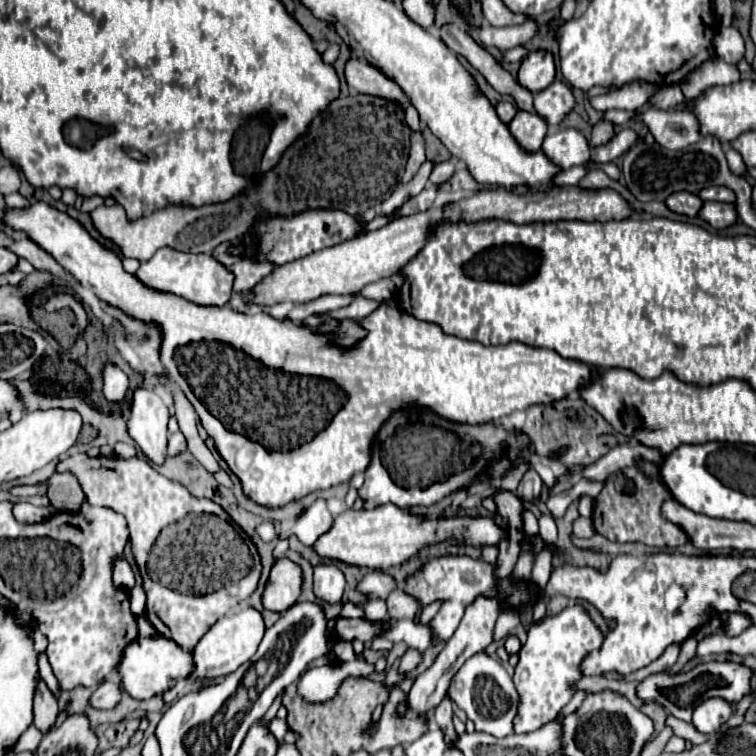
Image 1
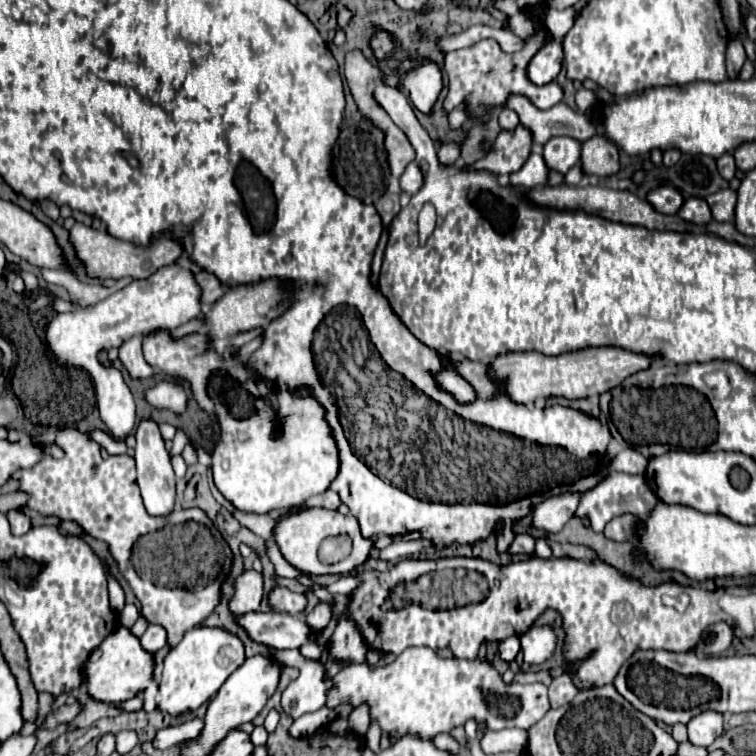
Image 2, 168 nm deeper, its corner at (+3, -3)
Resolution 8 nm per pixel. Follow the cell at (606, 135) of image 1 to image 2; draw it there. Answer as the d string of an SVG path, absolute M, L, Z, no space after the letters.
M596 134L582 144L582 170L592 176L612 176L618 172L618 148L606 136Z

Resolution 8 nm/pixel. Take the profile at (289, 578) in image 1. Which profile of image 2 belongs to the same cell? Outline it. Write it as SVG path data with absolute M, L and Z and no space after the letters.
M246 570L236 582L236 594L230 610L236 614L256 612L264 600L264 574L256 570Z

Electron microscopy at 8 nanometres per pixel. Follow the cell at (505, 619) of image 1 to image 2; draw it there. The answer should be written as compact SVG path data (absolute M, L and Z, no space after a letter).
M406 648L392 664L370 668L368 664L350 664L340 674L334 676L334 688L328 694L326 706L334 708L342 702L350 702L352 706L358 706L362 702L370 704L370 716L380 722L380 728L384 734L392 736L404 736L414 734L420 738L434 738L440 732L450 732L454 726L466 724L468 720L474 720L478 726L482 724L486 730L498 732L506 728L530 728L530 724L536 724L542 720L542 716L550 710L548 702L548 688L544 684L506 684L502 680L502 674L494 668L494 664L484 658L474 660L462 660L462 658L438 658L434 650L430 648Z

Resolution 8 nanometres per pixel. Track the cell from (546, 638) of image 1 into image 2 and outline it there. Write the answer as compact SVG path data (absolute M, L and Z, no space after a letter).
M532 626L522 636L522 654L526 664L544 664L552 658L558 644L556 632L550 626Z

